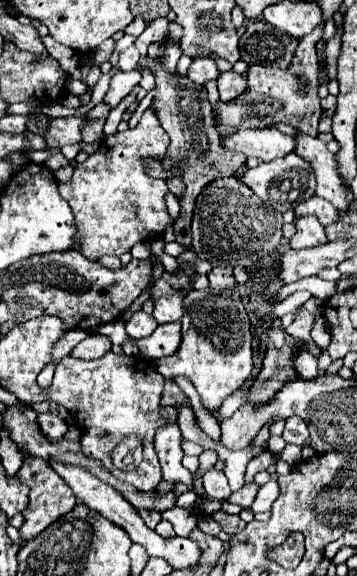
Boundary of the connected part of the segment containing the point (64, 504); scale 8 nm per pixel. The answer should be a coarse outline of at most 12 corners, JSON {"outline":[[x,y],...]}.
{"outline":[[27,457],[17,473],[29,487],[19,529],[39,535],[77,505],[49,461]]}

